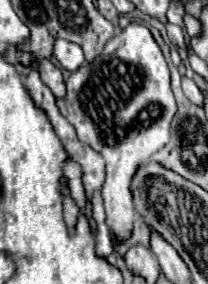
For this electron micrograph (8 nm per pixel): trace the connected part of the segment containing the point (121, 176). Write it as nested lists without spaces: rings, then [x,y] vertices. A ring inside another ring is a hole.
[[[130,22],[104,46],[94,62],[72,72],[66,80],[66,90],[66,98],[56,100],[56,104],[62,116],[74,126],[78,140],[92,146],[106,160],[106,180],[102,186],[106,224],[116,238],[126,238],[136,218],[130,180],[140,164],[146,164],[154,152],[166,146],[170,122],[176,114],[176,100],[170,90],[170,72],[164,54],[146,26]],[[152,102],[162,106],[162,114],[148,128],[142,128],[138,124],[138,112]]]

